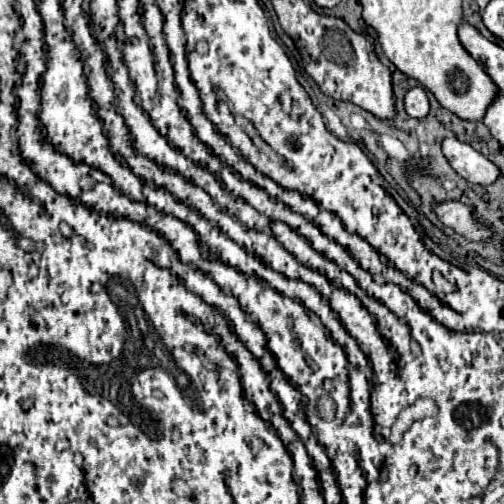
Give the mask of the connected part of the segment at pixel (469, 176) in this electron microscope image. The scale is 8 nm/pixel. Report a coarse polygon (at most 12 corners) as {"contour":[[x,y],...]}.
{"contour":[[458,139],[442,153],[470,183],[486,187],[500,175],[488,157]]}

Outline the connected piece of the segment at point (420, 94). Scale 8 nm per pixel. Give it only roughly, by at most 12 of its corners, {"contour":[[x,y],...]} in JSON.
{"contour":[[422,87],[406,93],[410,117],[424,119],[430,113],[430,101]]}

